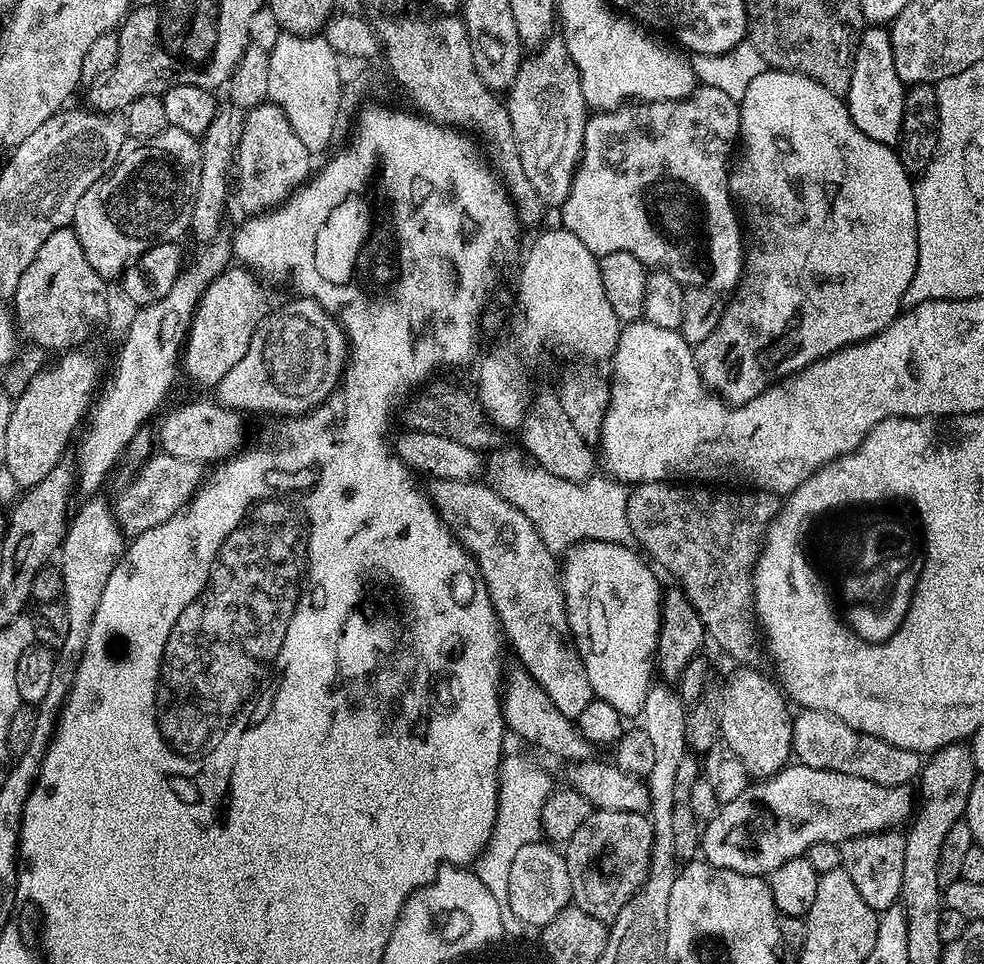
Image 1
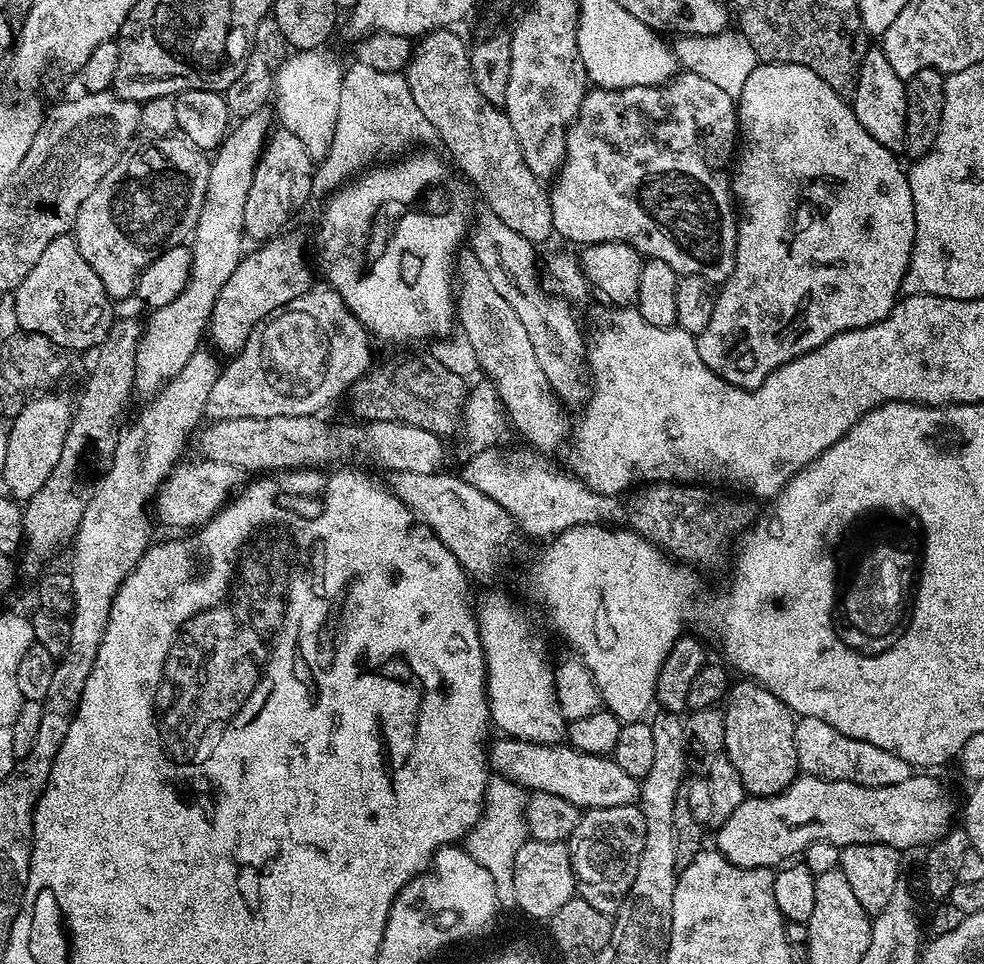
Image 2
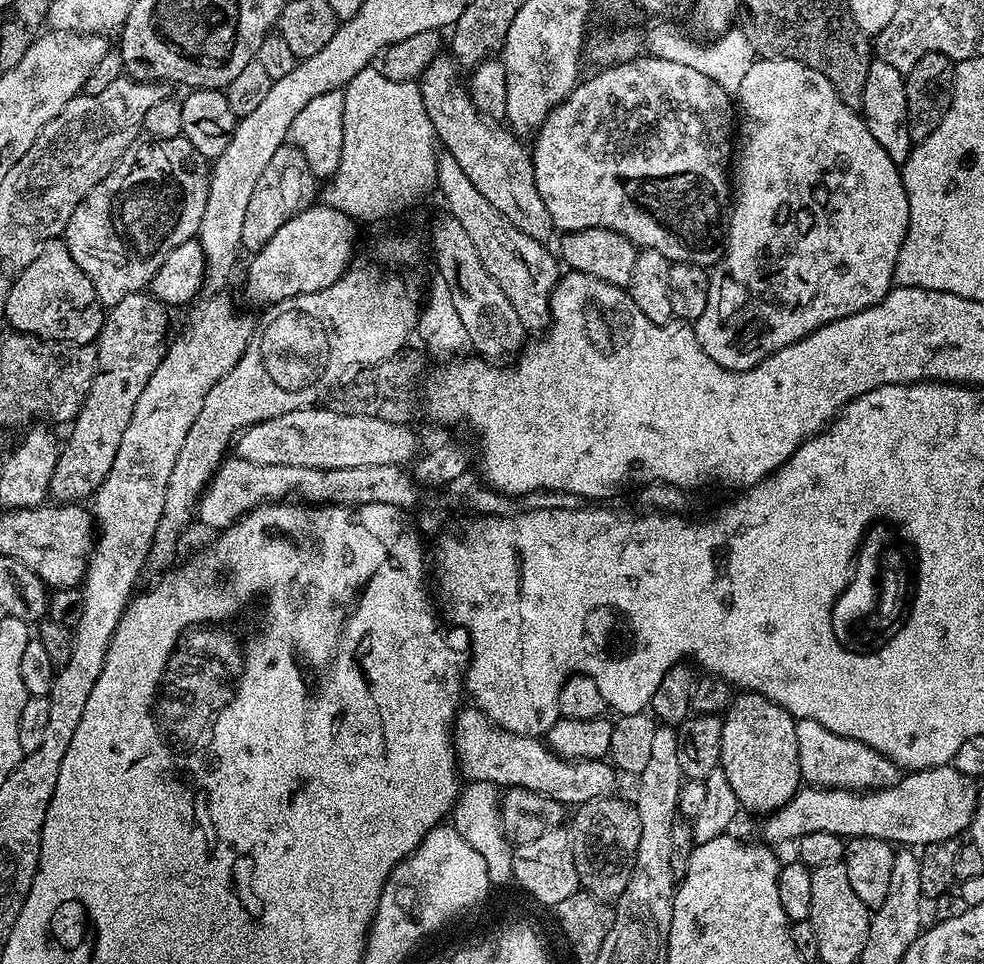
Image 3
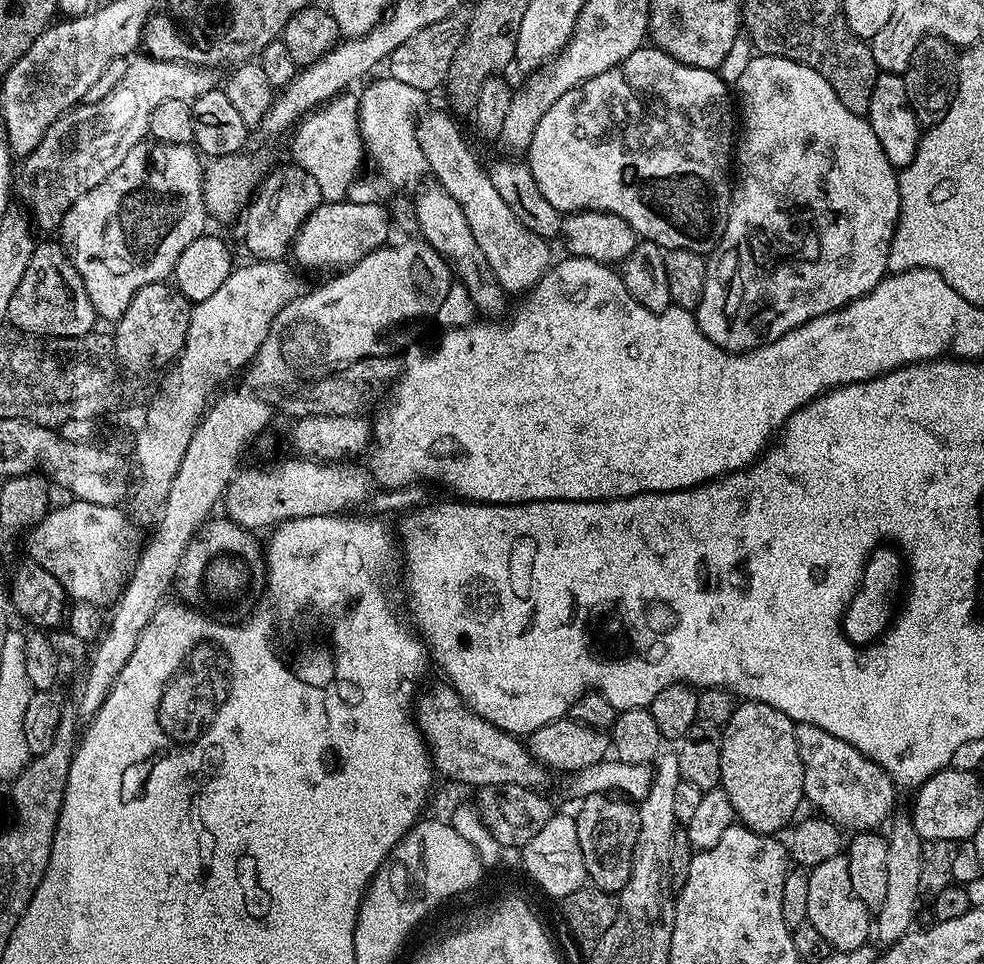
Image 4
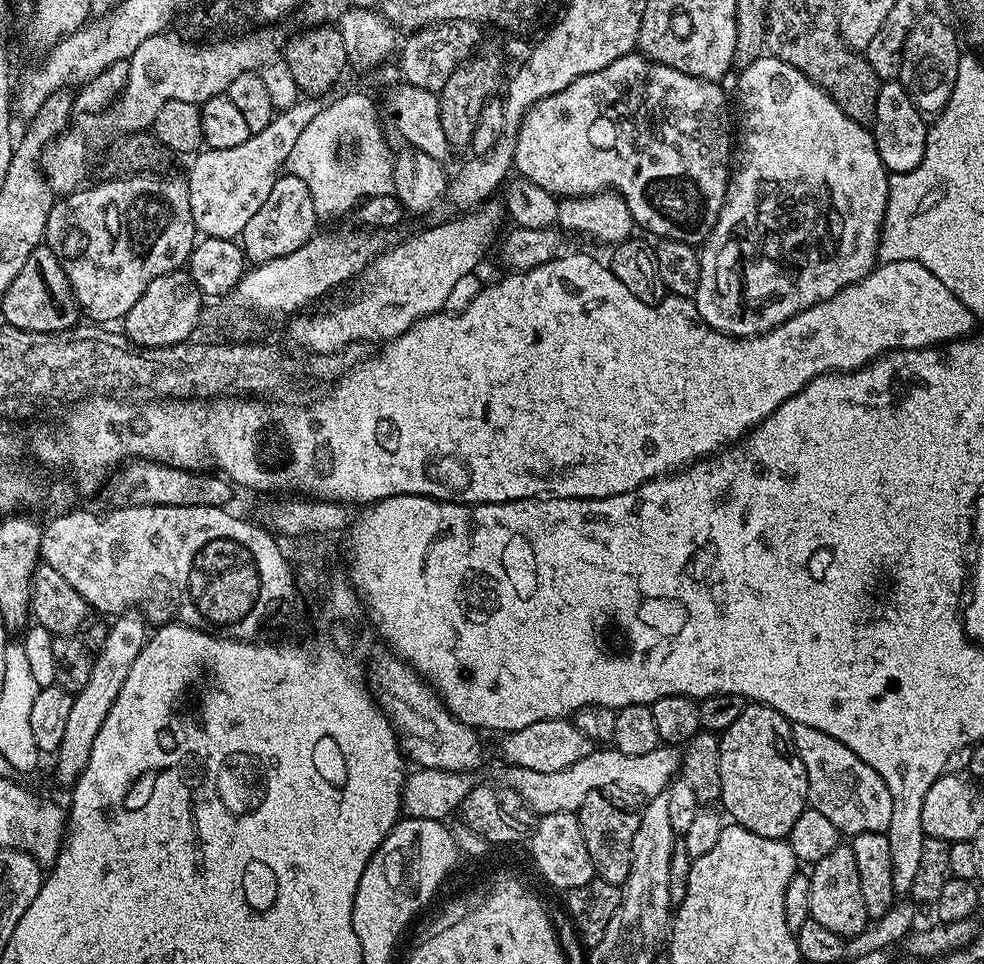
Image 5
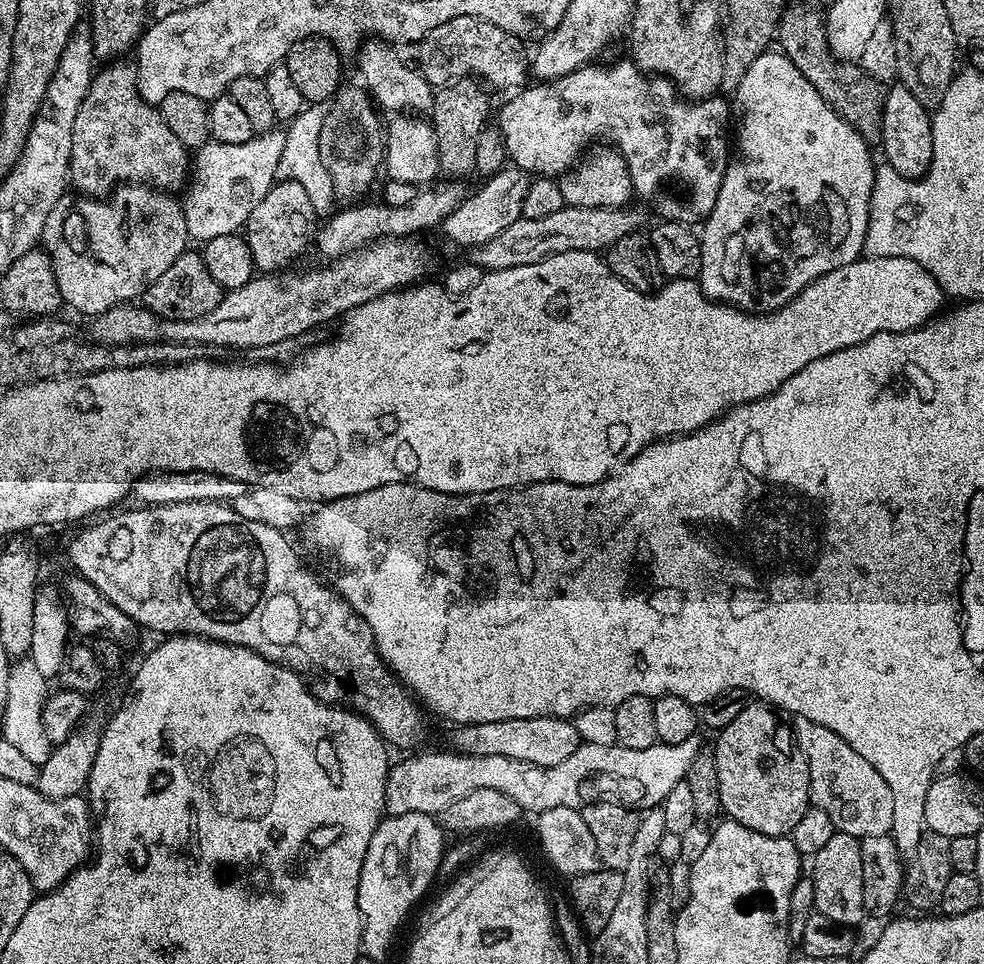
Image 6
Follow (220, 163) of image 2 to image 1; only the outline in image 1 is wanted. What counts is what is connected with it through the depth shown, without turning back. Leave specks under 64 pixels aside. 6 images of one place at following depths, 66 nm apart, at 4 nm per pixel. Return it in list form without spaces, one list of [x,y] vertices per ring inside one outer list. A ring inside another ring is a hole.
[[[217,239],[205,245],[196,262],[192,261],[183,269],[180,278],[176,279],[170,292],[164,294],[157,302],[141,305],[132,321],[128,324],[128,333],[120,344],[120,353],[116,356],[116,369],[112,372],[112,381],[103,388],[90,412],[90,419],[83,429],[84,437],[80,440],[80,453],[77,454],[75,463],[78,465],[78,480],[81,485],[100,484],[108,476],[112,463],[116,460],[116,452],[123,453],[137,432],[141,431],[144,422],[159,408],[167,396],[174,378],[178,376],[178,367],[183,353],[185,341],[188,339],[188,330],[192,325],[193,314],[196,312],[197,302],[206,286],[229,267],[232,260],[231,245],[227,239]]]

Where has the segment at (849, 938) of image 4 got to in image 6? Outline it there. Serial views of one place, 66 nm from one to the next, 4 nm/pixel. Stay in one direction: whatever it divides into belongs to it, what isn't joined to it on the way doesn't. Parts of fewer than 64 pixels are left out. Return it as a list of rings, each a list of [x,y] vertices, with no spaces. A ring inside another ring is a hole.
[[[833,831],[831,838],[818,850],[818,854],[811,857],[812,872],[810,878],[814,882],[814,902],[816,911],[826,914],[826,918],[834,918],[834,922],[857,926],[863,920],[866,920],[864,911],[864,899],[862,898],[862,846],[860,845],[861,837],[851,836],[845,832]]]

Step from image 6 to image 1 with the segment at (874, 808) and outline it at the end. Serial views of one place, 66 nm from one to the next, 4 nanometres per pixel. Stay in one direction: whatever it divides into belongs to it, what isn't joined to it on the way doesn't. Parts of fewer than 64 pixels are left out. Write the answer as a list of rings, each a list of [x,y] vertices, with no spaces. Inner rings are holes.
[[[813,708],[795,713],[792,722],[792,751],[799,763],[814,770],[854,774],[854,778],[866,778],[870,782],[878,782],[891,788],[899,784],[911,785],[919,777],[922,767],[921,753],[890,746],[890,742],[882,742],[882,738],[862,734],[846,726],[846,722],[842,722],[837,716]]]

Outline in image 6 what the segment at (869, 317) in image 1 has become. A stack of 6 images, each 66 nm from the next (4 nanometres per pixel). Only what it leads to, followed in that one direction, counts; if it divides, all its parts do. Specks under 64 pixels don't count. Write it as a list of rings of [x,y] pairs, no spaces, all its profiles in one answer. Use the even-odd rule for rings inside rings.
[[[779,50],[764,52],[753,62],[750,70],[742,74],[742,82],[736,87],[734,93],[734,108],[740,111],[740,125],[734,128],[734,155],[729,159],[728,169],[722,178],[722,186],[716,195],[714,210],[710,210],[708,219],[703,221],[702,230],[699,229],[698,239],[700,243],[700,270],[698,283],[704,295],[710,300],[721,304],[731,304],[739,308],[741,312],[749,314],[767,314],[777,312],[782,306],[786,306],[810,282],[830,274],[832,270],[838,270],[842,266],[850,266],[856,260],[861,259],[866,242],[866,230],[870,218],[870,194],[874,190],[874,178],[876,177],[876,164],[872,160],[872,152],[869,141],[864,140],[852,126],[832,109],[829,104],[822,102],[822,94],[806,82],[802,70],[790,62],[790,58]]]

